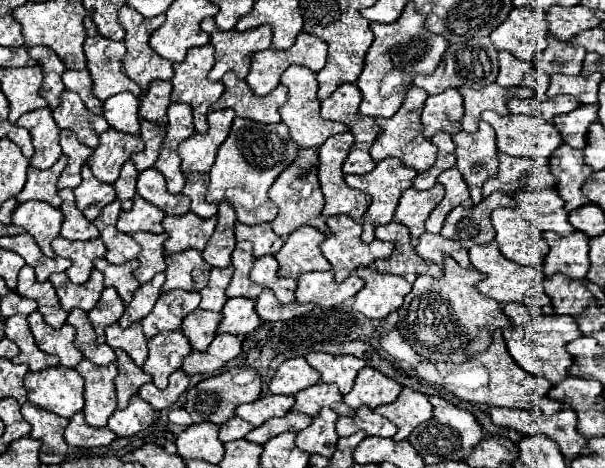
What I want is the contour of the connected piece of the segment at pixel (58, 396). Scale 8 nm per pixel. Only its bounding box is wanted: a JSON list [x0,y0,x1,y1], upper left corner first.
[24,365,84,419]

